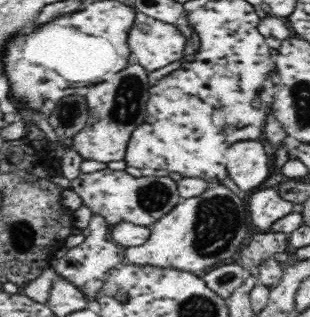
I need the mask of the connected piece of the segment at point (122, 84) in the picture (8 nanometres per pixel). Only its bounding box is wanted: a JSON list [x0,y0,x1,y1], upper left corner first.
[70,63,150,164]

